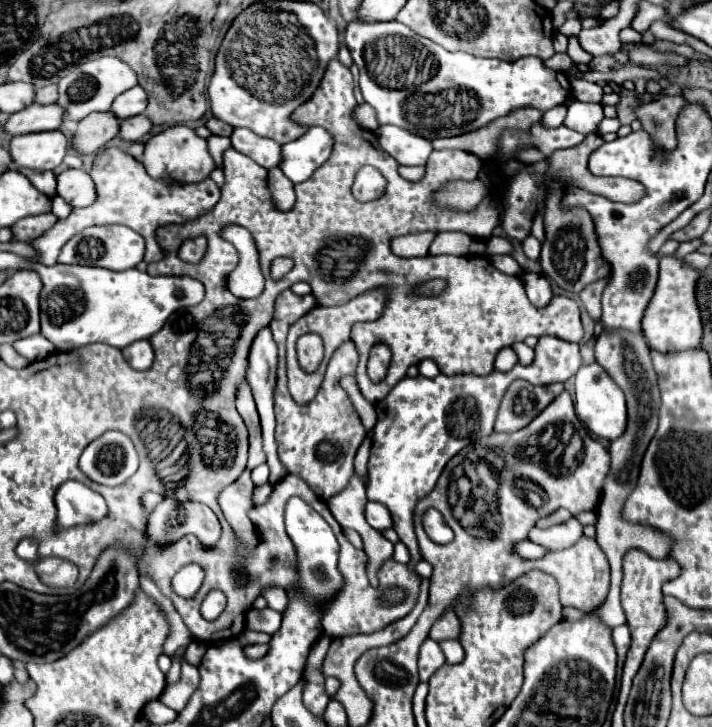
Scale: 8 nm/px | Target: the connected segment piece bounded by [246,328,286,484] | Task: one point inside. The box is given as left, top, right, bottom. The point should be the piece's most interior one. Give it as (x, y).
(261, 371)

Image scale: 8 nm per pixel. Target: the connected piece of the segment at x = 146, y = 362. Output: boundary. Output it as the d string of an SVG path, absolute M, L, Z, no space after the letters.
M140 340L140 342L134 342L130 346L126 346L122 350L126 362L134 368L134 370L148 370L154 362L154 350L152 350L152 344L150 340Z

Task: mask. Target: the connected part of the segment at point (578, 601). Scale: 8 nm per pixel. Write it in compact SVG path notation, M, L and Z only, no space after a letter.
M582 536L572 548L546 554L546 574L552 574L560 586L560 602L562 606L572 606L584 612L600 606L608 596L610 586L610 566L608 560L594 538Z

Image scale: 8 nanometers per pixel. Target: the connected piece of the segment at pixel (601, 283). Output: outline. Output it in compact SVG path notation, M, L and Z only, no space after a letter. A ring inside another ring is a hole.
M608 278L598 280L580 292L580 302L584 304L584 308L588 310L588 314L594 322L600 320L600 298L602 298L602 290L606 284L608 284Z

